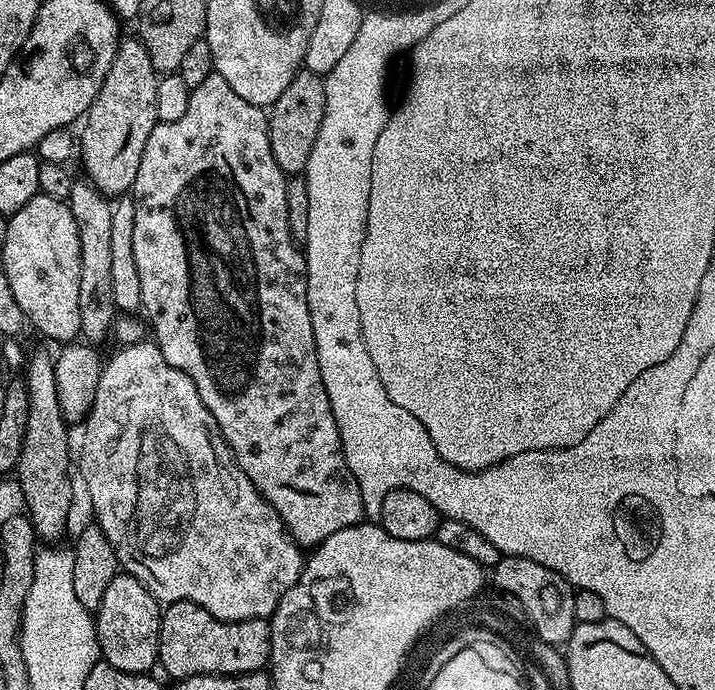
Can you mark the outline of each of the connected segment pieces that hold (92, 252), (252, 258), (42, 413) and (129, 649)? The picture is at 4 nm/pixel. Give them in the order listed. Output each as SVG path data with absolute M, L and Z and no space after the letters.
M84 178L73 179L72 189L66 201L74 214L74 226L78 226L78 250L80 273L78 274L78 306L80 307L80 336L85 341L104 340L113 331L118 309L110 290L111 243L109 197L98 191Z
M212 71L206 82L192 89L185 116L178 118L178 122L158 122L150 138L146 138L146 150L142 150L142 162L130 189L131 198L136 203L134 263L138 265L138 279L142 285L142 312L150 325L155 344L162 350L162 358L166 358L174 370L182 370L182 374L198 386L198 398L202 398L202 402L206 402L206 410L214 414L214 422L218 422L218 430L228 443L237 466L280 515L280 521L293 540L301 546L315 546L330 538L330 534L338 534L338 530L361 523L365 515L362 494L354 474L350 474L350 466L346 466L338 426L334 422L334 410L330 410L330 398L326 398L326 388L322 386L322 374L318 370L314 326L310 322L308 305L308 263L304 261L297 241L292 239L290 224L286 222L288 182L289 177L280 169L278 162L274 162L274 154L270 150L265 109L234 94L234 90L230 90L230 82Z
M44 350L30 352L24 364L23 379L27 386L29 415L22 452L16 465L16 479L23 490L27 515L37 537L44 542L56 542L68 524L74 490L70 476L70 446L68 423L58 405L55 359Z
M117 574L110 586L106 586L102 606L94 613L103 663L127 672L151 673L160 659L161 611L160 601L152 597L148 587L138 582L136 576Z

